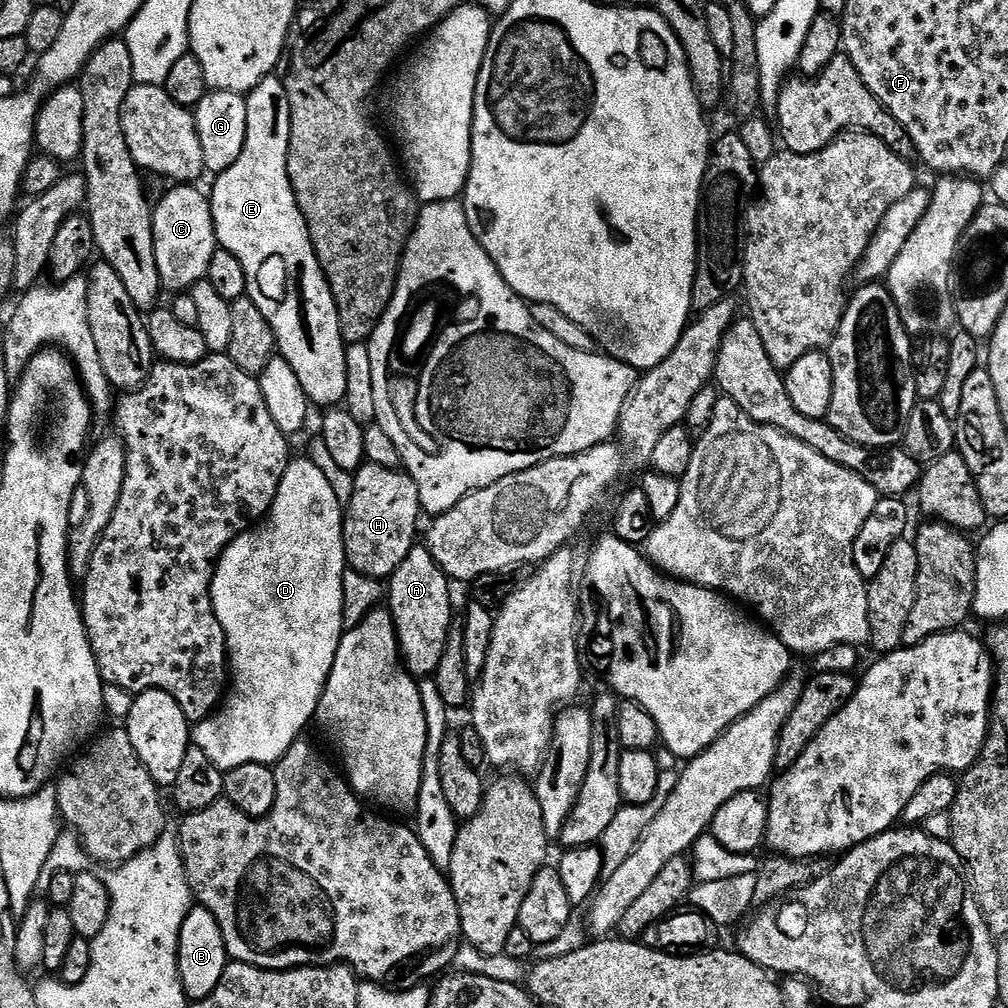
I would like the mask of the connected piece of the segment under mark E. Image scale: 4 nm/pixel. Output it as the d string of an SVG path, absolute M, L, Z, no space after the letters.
M279 75L267 76L262 83L246 96L246 142L238 162L215 177L216 185L210 191L213 226L219 247L238 258L245 271L245 286L250 299L262 314L276 335L279 355L290 364L298 376L301 389L309 401L316 404L336 406L348 392L348 356L340 327L338 310L334 306L332 288L320 269L308 223L300 212L294 190L288 177L288 143L290 142L290 98Z

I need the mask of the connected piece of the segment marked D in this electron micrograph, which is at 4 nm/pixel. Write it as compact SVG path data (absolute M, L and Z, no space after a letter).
M309 458L293 459L284 471L266 522L234 538L216 562L212 605L226 634L230 683L216 711L195 725L194 744L221 770L246 763L276 765L295 740L301 739L300 731L313 723L340 637L346 631L342 618L344 520L345 509L334 496L326 475Z

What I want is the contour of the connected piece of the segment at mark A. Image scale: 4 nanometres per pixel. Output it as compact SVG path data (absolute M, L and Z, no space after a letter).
M415 546L391 575L390 583L386 588L386 604L396 626L402 663L413 677L431 677L438 662L442 662L442 650L446 646L448 630L454 624L452 596L448 593L449 577L436 565L436 560L427 547Z

